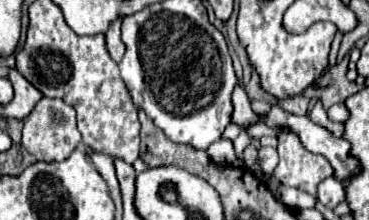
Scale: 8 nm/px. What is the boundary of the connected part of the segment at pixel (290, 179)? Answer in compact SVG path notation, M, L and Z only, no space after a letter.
M265 123L257 125L261 135L273 135L277 137L279 145L279 163L275 167L273 177L279 179L283 185L297 187L313 197L317 197L317 185L333 175L333 169L329 161L321 155L309 153L299 135L287 127L269 127Z

